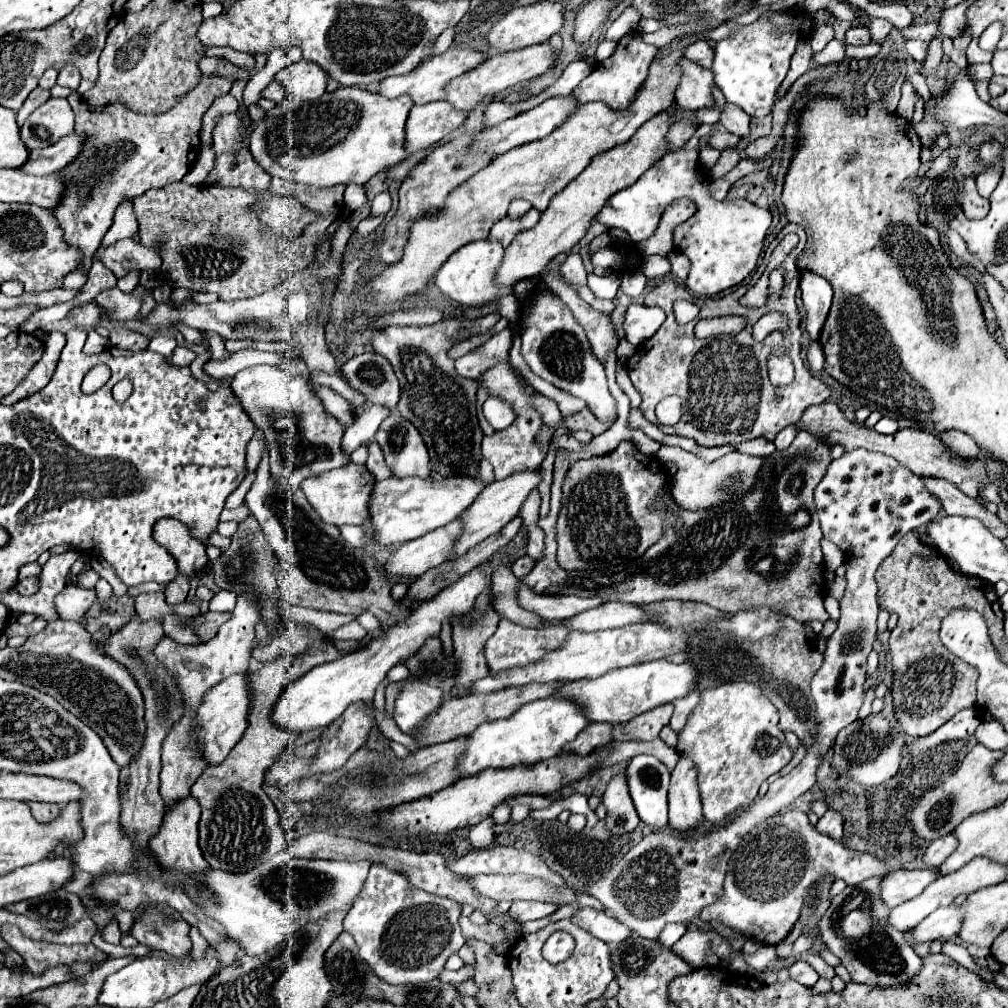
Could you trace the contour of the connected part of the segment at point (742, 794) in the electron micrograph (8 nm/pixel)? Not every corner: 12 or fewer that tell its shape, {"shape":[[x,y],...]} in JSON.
{"shape":[[755,683],[701,691],[677,751],[721,825],[791,761]]}

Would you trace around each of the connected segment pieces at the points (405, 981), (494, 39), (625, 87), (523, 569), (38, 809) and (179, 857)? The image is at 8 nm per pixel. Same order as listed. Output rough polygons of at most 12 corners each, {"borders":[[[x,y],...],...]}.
{"borders":[[[373,863],[343,927],[389,985],[437,979],[461,905]],[[563,5],[509,11],[485,37],[491,53],[549,41]],[[625,35],[575,89],[579,103],[625,109],[657,47]],[[526,554],[511,566],[521,579],[532,571],[535,561]],[[35,803],[29,807],[37,821],[51,821],[59,813],[55,803]],[[199,803],[165,807],[149,839],[159,863],[181,877],[205,871]]]}

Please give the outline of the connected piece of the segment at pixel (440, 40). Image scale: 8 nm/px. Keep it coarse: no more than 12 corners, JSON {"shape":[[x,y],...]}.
{"shape":[[447,29],[437,37],[432,47],[433,55],[451,47],[455,29]]}

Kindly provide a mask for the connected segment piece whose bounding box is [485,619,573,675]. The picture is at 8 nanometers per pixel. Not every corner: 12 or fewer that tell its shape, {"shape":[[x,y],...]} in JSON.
{"shape":[[501,619],[485,643],[489,673],[537,663],[567,625],[527,629]]}

